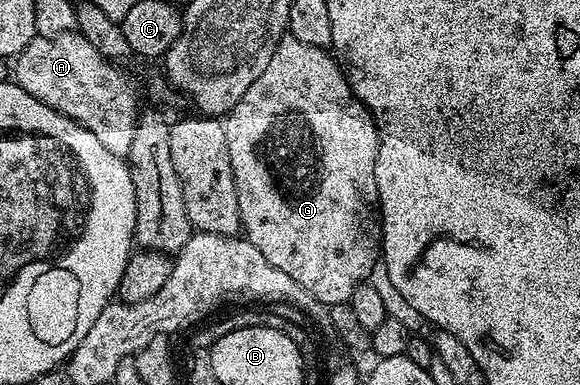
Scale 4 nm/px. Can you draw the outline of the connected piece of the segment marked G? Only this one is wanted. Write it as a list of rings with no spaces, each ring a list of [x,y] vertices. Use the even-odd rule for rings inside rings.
[[[284,35],[275,46],[275,54],[271,54],[271,62],[267,62],[267,70],[251,82],[247,94],[239,98],[239,102],[224,117],[225,133],[227,134],[227,151],[231,153],[231,170],[235,174],[235,190],[239,198],[239,214],[244,239],[250,240],[271,262],[271,266],[283,270],[299,286],[308,290],[323,306],[344,304],[353,296],[356,288],[368,281],[373,268],[382,259],[381,254],[381,217],[377,202],[377,183],[375,182],[375,162],[379,154],[377,141],[377,124],[373,120],[373,113],[351,90],[345,80],[345,69],[337,63],[337,57],[332,51],[319,46],[307,46],[307,42],[299,42],[299,38]]]

